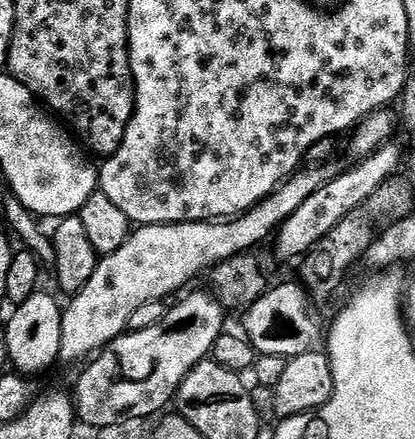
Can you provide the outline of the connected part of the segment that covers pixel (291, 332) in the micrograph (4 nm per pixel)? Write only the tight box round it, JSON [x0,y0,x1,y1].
[243,282,322,359]

